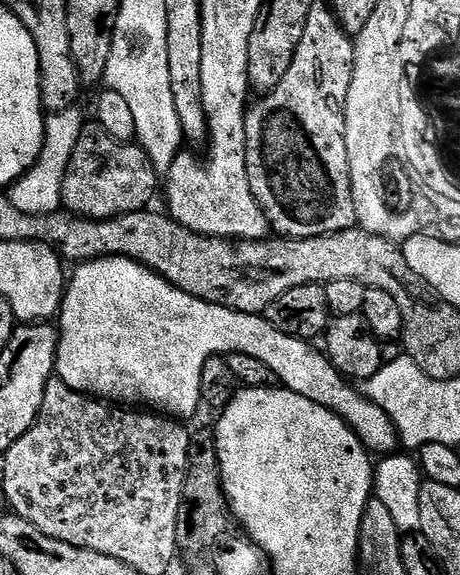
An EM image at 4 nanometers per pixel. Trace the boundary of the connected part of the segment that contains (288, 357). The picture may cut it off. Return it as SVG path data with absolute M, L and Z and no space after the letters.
M100 257L96 261L86 261L75 266L76 274L71 274L70 280L67 282L64 291L64 302L60 304L60 312L58 314L58 332L60 334L60 342L56 348L56 372L55 376L61 381L65 381L69 387L79 393L87 393L97 400L105 403L119 403L124 407L147 407L159 414L169 416L173 419L184 419L180 417L192 417L196 411L202 407L201 383L202 369L206 361L212 356L231 355L233 353L241 353L242 355L250 355L254 359L258 359L258 363L266 363L266 367L270 367L270 371L274 371L277 382L283 388L294 391L304 398L310 399L310 403L318 403L322 407L326 407L330 411L334 411L340 418L352 428L358 435L358 439L363 443L365 449L373 455L391 455L397 452L398 438L396 436L396 428L390 419L390 415L386 415L386 411L382 411L382 407L378 407L378 403L374 403L363 392L360 393L355 384L349 378L342 374L332 366L327 352L320 353L315 348L313 342L303 341L297 337L286 335L282 331L278 331L278 327L274 327L269 323L267 316L259 313L243 313L242 311L234 311L227 309L221 305L214 303L206 303L202 299L198 299L194 295L186 295L186 291L182 291L178 287L174 287L164 277L159 277L152 269L140 265L136 261L131 261L129 257Z

